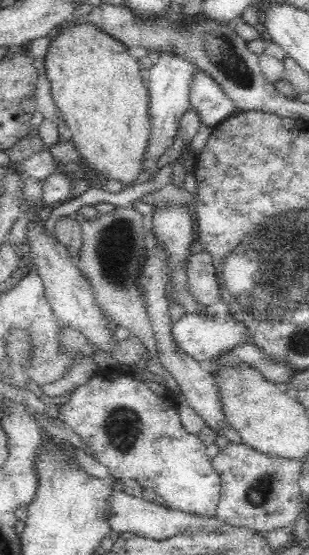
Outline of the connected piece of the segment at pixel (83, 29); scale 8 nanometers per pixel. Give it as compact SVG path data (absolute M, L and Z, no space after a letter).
M70 22L48 45L44 64L51 95L84 162L96 174L109 174L112 180L120 181L122 188L135 184L143 167L150 134L149 94L141 77L139 60L130 56L126 45L94 25Z

